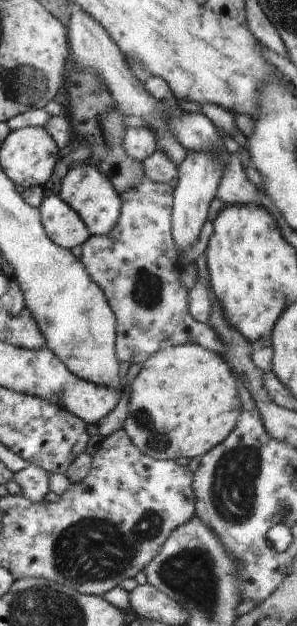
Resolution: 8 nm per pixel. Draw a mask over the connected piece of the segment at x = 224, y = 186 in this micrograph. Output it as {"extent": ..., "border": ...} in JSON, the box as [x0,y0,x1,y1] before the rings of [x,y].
{"extent":[216,153,259,204],"border":[[[239,153],[229,154],[216,189],[216,196],[224,204],[259,204],[259,186],[247,178],[243,169]]]}

